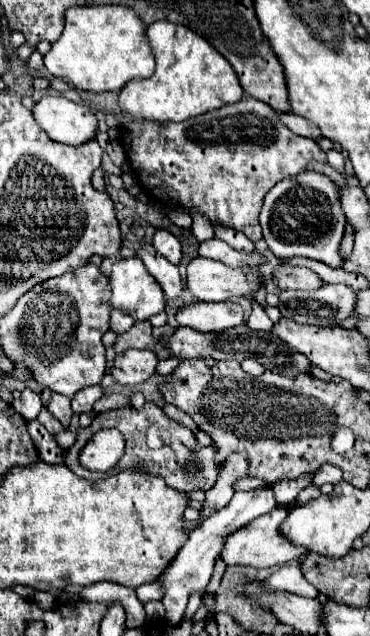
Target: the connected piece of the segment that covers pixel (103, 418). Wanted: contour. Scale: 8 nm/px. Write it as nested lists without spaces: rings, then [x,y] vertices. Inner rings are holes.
[[[145,404],[139,412],[135,408],[121,408],[121,410],[111,410],[111,412],[101,412],[93,418],[93,422],[87,426],[87,428],[79,428],[77,430],[77,440],[71,448],[67,448],[67,456],[65,456],[65,466],[69,466],[79,478],[85,478],[85,480],[103,480],[105,476],[111,476],[111,474],[119,474],[119,472],[125,472],[125,470],[133,470],[135,466],[143,466],[143,472],[149,474],[149,476],[161,476],[167,486],[179,490],[179,492],[193,492],[193,490],[209,490],[215,480],[217,480],[217,470],[213,466],[213,448],[207,446],[207,448],[201,448],[195,440],[195,434],[185,428],[185,426],[179,426],[177,422],[169,420],[163,410],[155,404]],[[149,424],[161,424],[165,426],[167,430],[167,442],[163,442],[161,448],[151,448],[147,444],[147,430],[149,430]],[[103,428],[117,428],[123,438],[125,438],[125,454],[123,458],[119,460],[119,464],[109,470],[109,474],[101,474],[101,472],[89,472],[85,468],[81,468],[77,456],[81,452],[81,448],[91,440],[91,436]]]

